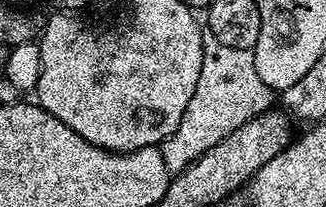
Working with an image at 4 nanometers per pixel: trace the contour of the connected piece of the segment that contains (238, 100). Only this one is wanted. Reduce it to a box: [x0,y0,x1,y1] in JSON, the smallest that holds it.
[160,32,276,172]

